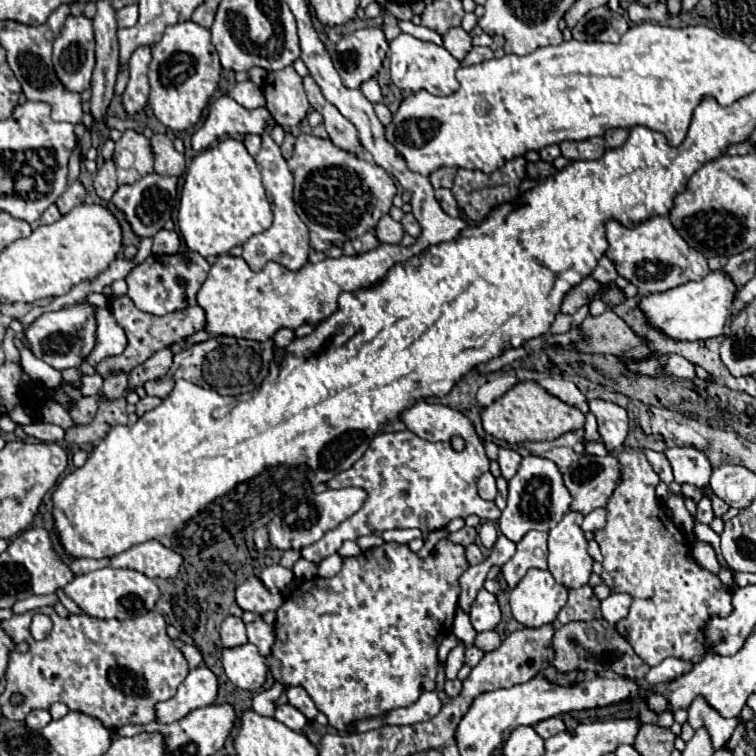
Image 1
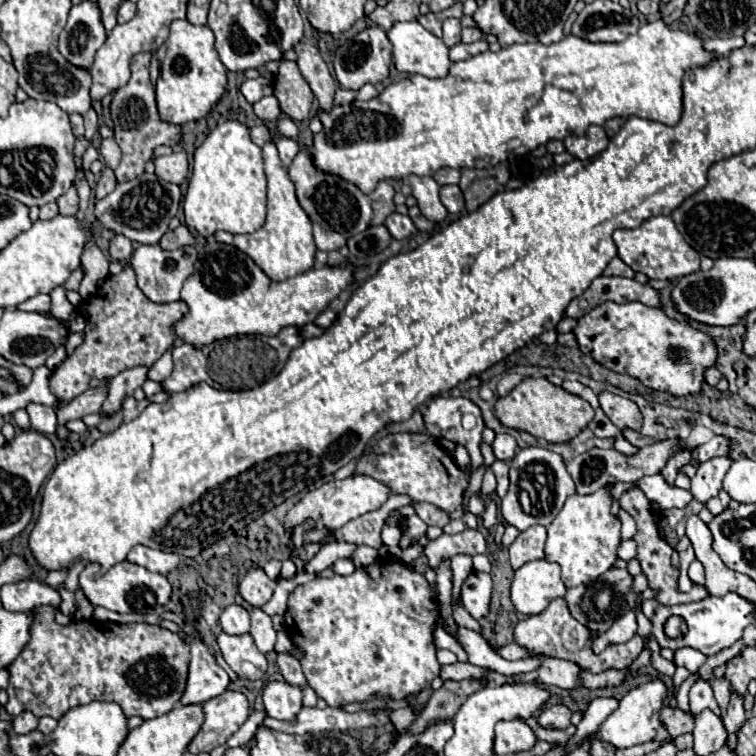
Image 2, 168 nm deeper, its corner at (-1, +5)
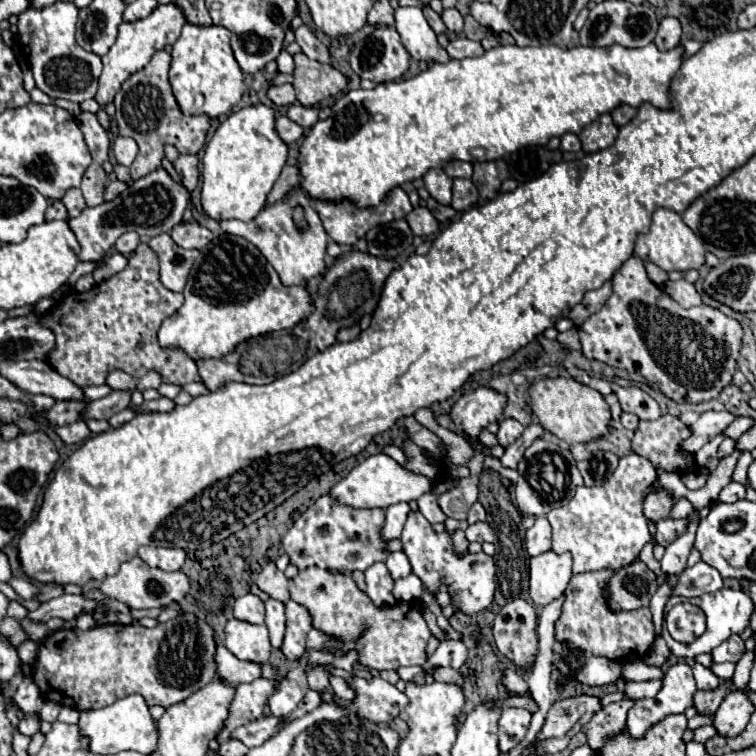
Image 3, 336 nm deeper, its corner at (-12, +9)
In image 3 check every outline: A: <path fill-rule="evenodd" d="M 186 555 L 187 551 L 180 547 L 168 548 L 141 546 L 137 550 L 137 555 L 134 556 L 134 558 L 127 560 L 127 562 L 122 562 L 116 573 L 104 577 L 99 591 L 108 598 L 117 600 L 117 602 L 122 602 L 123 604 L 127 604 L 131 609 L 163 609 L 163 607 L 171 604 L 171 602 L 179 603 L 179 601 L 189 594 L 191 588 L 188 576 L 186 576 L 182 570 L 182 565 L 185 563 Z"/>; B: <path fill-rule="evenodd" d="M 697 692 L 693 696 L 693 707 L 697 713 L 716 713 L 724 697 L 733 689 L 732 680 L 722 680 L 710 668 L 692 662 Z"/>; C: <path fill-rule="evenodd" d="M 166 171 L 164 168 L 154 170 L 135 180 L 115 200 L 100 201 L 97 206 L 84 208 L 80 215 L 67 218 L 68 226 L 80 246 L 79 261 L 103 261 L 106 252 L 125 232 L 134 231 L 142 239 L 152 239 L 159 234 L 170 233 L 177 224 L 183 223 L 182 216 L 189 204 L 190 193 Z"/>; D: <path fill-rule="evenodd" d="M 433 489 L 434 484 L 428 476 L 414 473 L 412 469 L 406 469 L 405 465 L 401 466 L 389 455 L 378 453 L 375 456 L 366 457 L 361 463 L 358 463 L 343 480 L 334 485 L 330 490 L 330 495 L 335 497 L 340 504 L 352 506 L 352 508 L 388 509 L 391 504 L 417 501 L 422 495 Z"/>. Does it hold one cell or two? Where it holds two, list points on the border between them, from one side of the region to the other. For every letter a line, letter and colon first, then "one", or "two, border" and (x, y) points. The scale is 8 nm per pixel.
A: two, border (137, 554), (150, 566), (159, 567), (164, 570), (181, 569)
B: two, border (721, 681), (712, 689), (697, 689)
C: one
D: one

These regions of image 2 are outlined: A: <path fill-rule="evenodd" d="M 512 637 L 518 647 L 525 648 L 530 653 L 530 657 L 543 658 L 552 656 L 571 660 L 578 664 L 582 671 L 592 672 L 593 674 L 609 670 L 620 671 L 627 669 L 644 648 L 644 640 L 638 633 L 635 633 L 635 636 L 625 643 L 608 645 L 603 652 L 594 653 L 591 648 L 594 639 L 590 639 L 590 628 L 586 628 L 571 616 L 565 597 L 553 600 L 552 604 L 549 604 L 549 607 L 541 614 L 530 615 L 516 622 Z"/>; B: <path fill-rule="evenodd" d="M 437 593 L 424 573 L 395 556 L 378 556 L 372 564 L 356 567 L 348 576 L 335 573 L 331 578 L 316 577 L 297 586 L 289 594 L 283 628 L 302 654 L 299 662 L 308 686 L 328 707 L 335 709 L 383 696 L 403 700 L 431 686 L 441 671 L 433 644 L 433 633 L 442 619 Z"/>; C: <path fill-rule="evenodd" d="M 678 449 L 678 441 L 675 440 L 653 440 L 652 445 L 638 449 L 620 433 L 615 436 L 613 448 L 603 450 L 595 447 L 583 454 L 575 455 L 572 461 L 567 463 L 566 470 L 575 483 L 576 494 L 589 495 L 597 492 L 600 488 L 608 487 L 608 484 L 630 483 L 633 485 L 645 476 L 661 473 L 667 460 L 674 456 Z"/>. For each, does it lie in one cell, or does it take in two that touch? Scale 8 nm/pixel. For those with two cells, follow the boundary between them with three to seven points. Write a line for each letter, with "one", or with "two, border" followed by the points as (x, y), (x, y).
A: one
B: one
C: two, border (613, 449), (617, 449), (627, 455), (636, 452), (638, 449)

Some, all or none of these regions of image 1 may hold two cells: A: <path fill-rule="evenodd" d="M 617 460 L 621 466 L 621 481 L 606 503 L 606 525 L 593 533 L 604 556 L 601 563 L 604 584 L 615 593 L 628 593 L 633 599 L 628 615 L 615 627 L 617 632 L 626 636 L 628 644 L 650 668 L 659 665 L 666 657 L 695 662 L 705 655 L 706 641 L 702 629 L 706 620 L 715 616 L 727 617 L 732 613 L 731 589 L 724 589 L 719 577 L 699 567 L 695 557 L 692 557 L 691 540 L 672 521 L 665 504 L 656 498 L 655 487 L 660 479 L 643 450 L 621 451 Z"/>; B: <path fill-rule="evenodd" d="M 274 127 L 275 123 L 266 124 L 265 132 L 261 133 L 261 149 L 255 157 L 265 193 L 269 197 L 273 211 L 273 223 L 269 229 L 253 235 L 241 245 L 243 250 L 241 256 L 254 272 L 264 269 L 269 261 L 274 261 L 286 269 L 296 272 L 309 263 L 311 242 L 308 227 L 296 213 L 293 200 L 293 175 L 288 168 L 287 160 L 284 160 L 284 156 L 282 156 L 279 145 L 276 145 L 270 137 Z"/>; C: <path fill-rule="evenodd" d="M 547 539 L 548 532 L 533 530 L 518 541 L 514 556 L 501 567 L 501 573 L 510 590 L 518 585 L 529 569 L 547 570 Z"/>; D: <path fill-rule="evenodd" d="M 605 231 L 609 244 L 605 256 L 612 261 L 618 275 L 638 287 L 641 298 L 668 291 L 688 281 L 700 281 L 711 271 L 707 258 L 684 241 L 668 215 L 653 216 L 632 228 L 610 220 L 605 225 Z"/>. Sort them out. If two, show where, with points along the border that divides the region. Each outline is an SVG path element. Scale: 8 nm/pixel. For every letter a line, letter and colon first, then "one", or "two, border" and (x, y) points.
A: one
B: one
C: one
D: one

